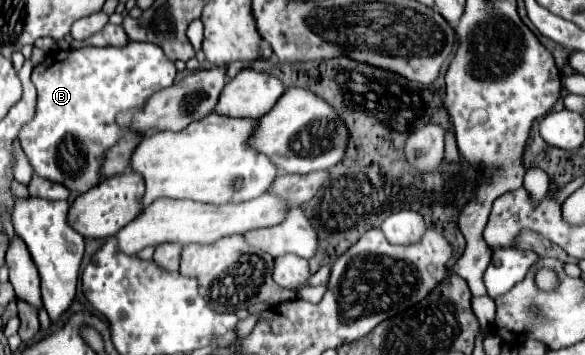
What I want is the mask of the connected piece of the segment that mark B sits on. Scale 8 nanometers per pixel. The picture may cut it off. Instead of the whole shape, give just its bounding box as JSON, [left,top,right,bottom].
[20,42,176,192]

